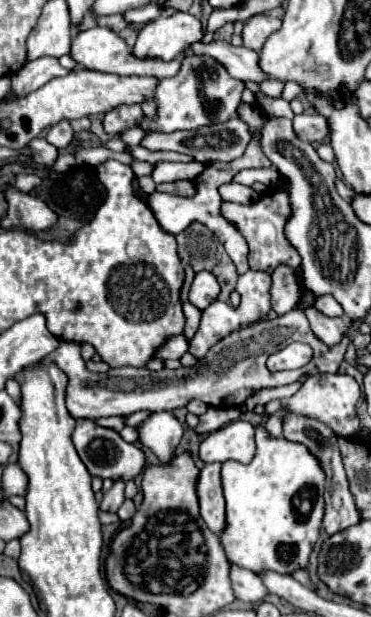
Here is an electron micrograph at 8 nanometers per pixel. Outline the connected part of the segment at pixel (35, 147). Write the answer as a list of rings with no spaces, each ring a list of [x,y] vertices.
[[[32,139],[28,143],[30,151],[32,151],[32,157],[34,157],[34,163],[38,165],[48,165],[52,167],[58,159],[58,149],[54,145],[50,145],[46,139]]]

